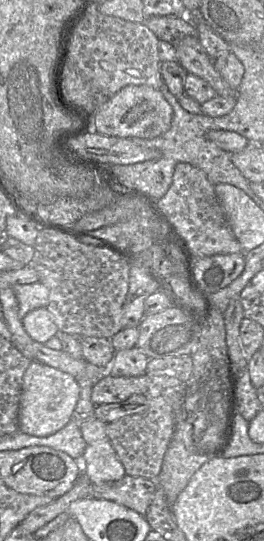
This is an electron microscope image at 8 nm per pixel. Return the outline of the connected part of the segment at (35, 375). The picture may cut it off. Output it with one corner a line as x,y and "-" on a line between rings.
31,361
23,375
19,432
46,437
63,428
73,416
79,390
80,386
73,376
43,363

